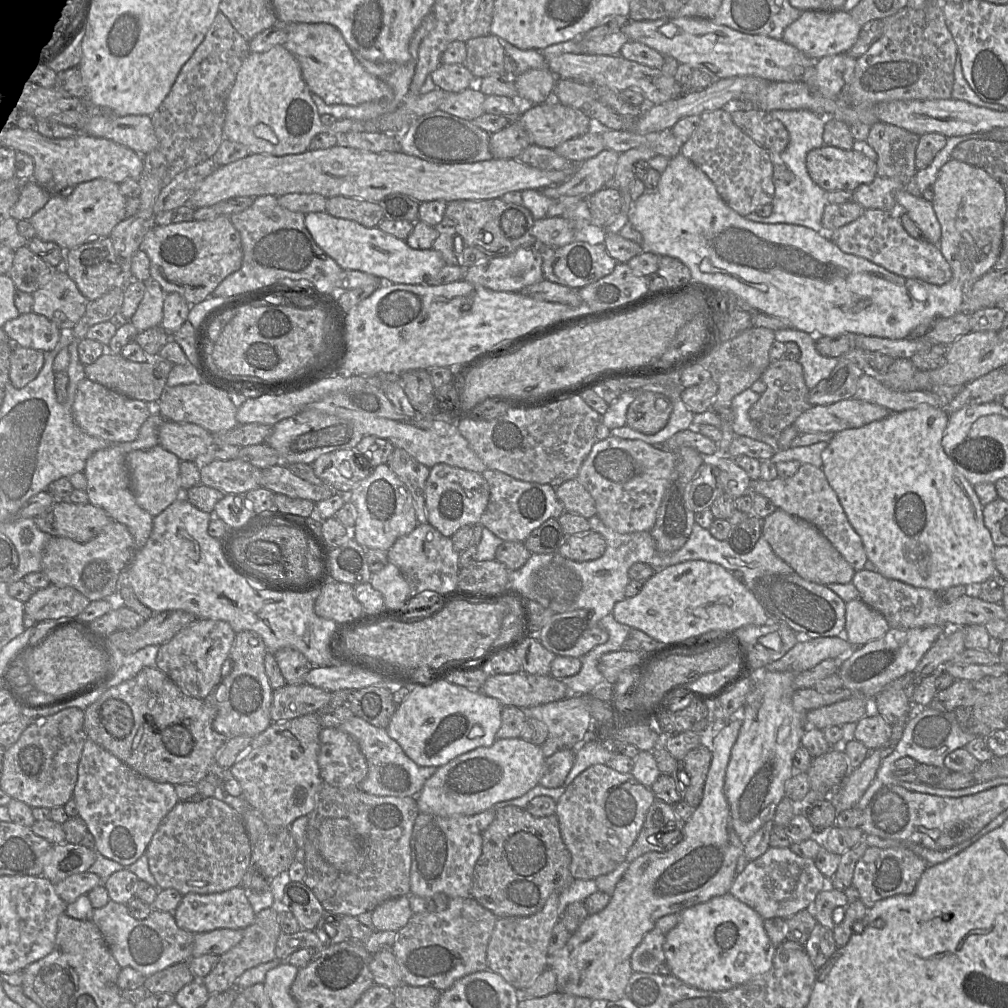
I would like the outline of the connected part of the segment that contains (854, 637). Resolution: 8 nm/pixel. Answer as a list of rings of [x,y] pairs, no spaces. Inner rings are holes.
[[[861,599],[846,603],[846,624],[843,636],[853,646],[861,647],[883,637],[890,630],[885,617]]]

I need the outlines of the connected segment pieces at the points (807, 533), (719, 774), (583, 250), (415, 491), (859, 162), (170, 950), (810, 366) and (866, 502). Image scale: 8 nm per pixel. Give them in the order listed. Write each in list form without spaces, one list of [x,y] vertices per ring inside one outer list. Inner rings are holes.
[[[776,509],[763,519],[762,536],[770,544],[773,552],[803,579],[820,585],[852,582],[856,572],[854,568],[811,523]]]
[[[742,710],[714,738],[702,801],[685,822],[682,840],[668,851],[648,852],[632,861],[606,908],[589,915],[561,950],[547,956],[547,968],[556,975],[557,992],[611,1002],[625,998],[625,988],[633,973],[631,954],[656,922],[663,916],[679,914],[729,893],[744,844],[733,827],[724,783],[731,750],[743,721]]]
[[[573,241],[559,248],[544,248],[542,270],[544,278],[559,285],[581,289],[611,274],[617,264],[604,243],[592,245],[584,241]]]
[[[402,448],[394,449],[387,464],[409,490],[414,501],[417,522],[419,524],[428,523],[425,484],[430,474],[430,468],[418,462]]]
[[[823,145],[806,156],[812,180],[825,191],[854,191],[877,176],[877,163],[855,150]]]
[[[110,900],[105,906],[94,909],[91,921],[100,930],[111,954],[121,968],[131,967],[148,977],[192,957],[194,934],[179,928],[171,912],[152,909],[149,916],[138,920],[132,917],[126,904]]]
[[[794,328],[776,330],[776,340],[782,343],[795,342],[799,346],[801,357],[798,363],[803,368],[805,384],[809,390],[827,378],[840,360],[819,354],[815,347],[816,336]]]
[[[921,404],[891,413],[860,428],[834,434],[822,451],[822,470],[844,512],[862,539],[868,560],[883,576],[936,592],[950,587],[981,584],[996,574],[994,544],[984,524],[979,498],[942,447],[949,419],[940,407]]]

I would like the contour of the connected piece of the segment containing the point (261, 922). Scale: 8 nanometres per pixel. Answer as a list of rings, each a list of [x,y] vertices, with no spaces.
[[[274,905],[255,915],[254,922],[244,929],[241,941],[219,956],[219,960],[202,982],[210,994],[224,992],[234,986],[235,981],[248,969],[270,962],[276,958],[276,942],[282,933],[278,921],[278,908]]]

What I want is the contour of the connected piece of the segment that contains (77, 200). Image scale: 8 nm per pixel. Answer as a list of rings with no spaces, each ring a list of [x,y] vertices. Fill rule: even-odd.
[[[94,179],[80,183],[63,194],[51,195],[45,206],[28,221],[38,238],[54,242],[68,251],[98,238],[109,237],[113,228],[126,218],[126,201],[119,184],[107,179]]]

